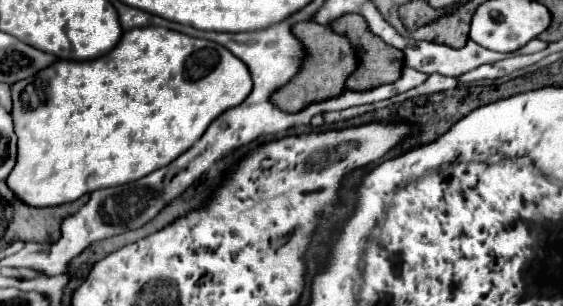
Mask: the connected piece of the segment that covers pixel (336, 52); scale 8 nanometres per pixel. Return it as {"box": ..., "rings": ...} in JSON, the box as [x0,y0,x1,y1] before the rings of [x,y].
{"box":[272,22,358,112],"rings":[[[300,22],[294,26],[294,34],[306,46],[308,56],[300,74],[296,74],[294,80],[290,80],[284,88],[280,88],[272,96],[272,102],[284,112],[300,112],[308,104],[340,96],[346,90],[348,76],[354,72],[354,68],[358,68],[358,56],[350,40],[346,40],[346,36],[338,36],[336,32],[330,32],[330,26],[318,22]]]}

